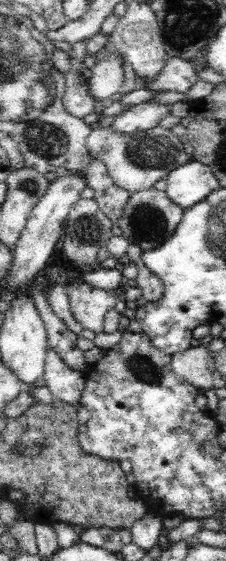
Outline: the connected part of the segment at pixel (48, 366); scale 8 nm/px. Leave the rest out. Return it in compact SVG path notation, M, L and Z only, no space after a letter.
M48 347L45 360L43 379L53 399L77 405L85 387L86 373L68 367L51 347Z

